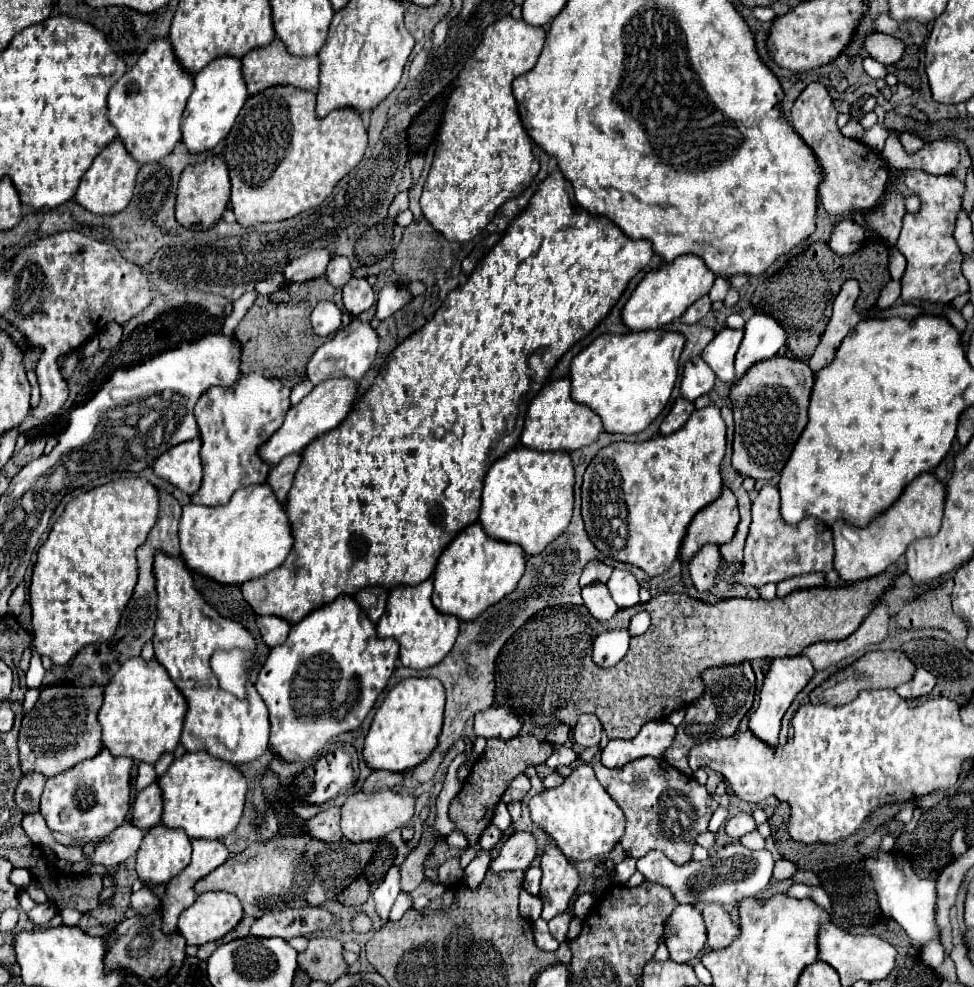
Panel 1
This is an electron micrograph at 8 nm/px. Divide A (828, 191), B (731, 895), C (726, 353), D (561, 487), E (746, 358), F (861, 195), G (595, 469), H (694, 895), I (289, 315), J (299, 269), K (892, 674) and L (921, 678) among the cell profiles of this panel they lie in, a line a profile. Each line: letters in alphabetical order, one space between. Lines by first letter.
A F
B H
C
D
E
G
I
J
K
L

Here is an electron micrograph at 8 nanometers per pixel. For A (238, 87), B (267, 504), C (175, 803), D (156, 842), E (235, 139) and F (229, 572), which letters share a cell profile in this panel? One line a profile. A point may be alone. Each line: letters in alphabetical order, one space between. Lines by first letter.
A
B F
C
D
E

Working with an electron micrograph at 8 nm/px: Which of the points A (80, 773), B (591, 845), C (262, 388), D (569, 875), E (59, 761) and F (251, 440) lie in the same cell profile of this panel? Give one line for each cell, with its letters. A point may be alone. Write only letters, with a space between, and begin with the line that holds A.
A
B
C F
D
E

